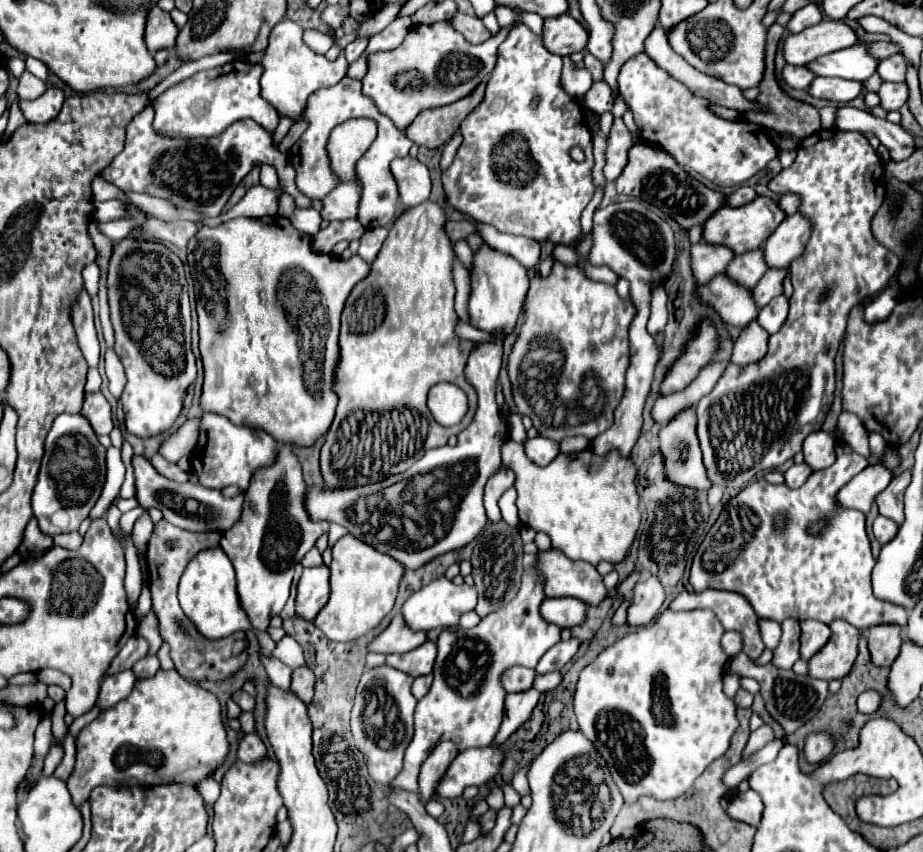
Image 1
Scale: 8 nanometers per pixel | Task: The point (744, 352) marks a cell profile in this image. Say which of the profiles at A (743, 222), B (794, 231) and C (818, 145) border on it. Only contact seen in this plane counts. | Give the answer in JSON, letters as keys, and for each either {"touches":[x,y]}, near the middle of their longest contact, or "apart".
{"A":"apart","B":"apart","C":{"touches":[757,360]}}

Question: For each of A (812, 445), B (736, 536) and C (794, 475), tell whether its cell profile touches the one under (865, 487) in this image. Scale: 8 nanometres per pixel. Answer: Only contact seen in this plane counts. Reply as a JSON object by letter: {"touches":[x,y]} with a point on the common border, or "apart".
{"A":"apart","B":{"touches":[845,485]},"C":"apart"}

